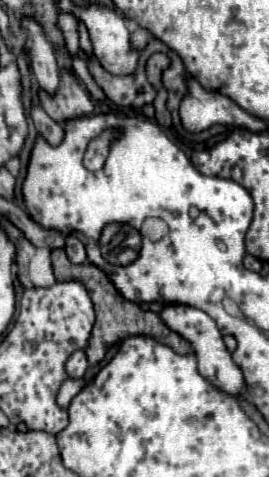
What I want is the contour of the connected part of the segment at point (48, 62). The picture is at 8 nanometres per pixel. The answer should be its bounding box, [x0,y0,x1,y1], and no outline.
[23,19,59,95]

